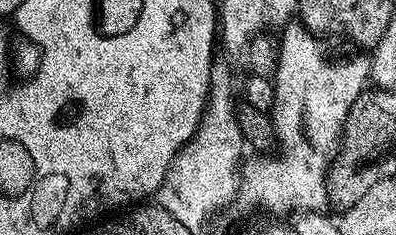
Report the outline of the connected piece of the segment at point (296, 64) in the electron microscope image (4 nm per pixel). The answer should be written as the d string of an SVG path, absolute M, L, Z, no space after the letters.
M290 21L284 24L285 33L279 38L279 54L277 70L273 80L273 109L271 118L273 132L277 135L275 144L278 153L268 157L253 157L241 167L241 189L239 203L245 207L258 207L261 211L270 211L270 216L281 217L288 211L304 213L306 211L324 212L330 206L327 193L326 175L341 145L341 130L351 113L351 105L355 105L355 97L366 90L369 78L369 59L366 56L353 55L350 59L328 59L325 47L320 38L312 35L305 24Z

